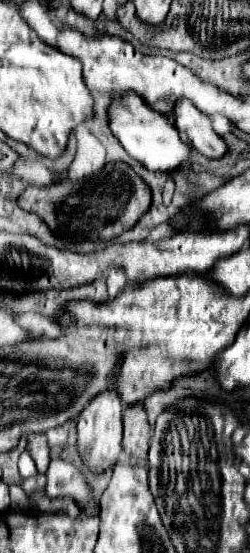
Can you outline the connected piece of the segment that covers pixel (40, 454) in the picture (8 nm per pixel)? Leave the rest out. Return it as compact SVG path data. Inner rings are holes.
M30 434L28 438L28 450L38 466L40 474L46 474L50 464L49 447L46 444L46 436L44 434Z

